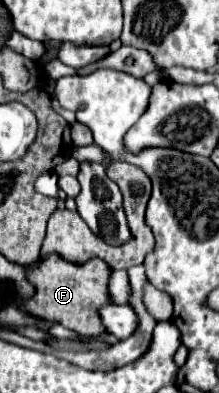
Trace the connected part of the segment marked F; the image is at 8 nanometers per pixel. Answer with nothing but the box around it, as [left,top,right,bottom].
[24,258,112,338]

